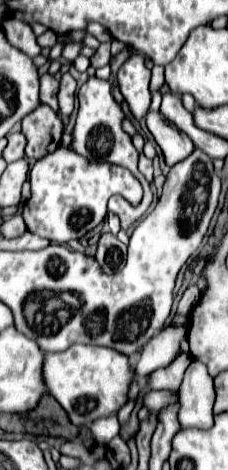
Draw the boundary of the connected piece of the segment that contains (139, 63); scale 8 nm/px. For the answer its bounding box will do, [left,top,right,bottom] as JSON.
[118,53,150,121]

